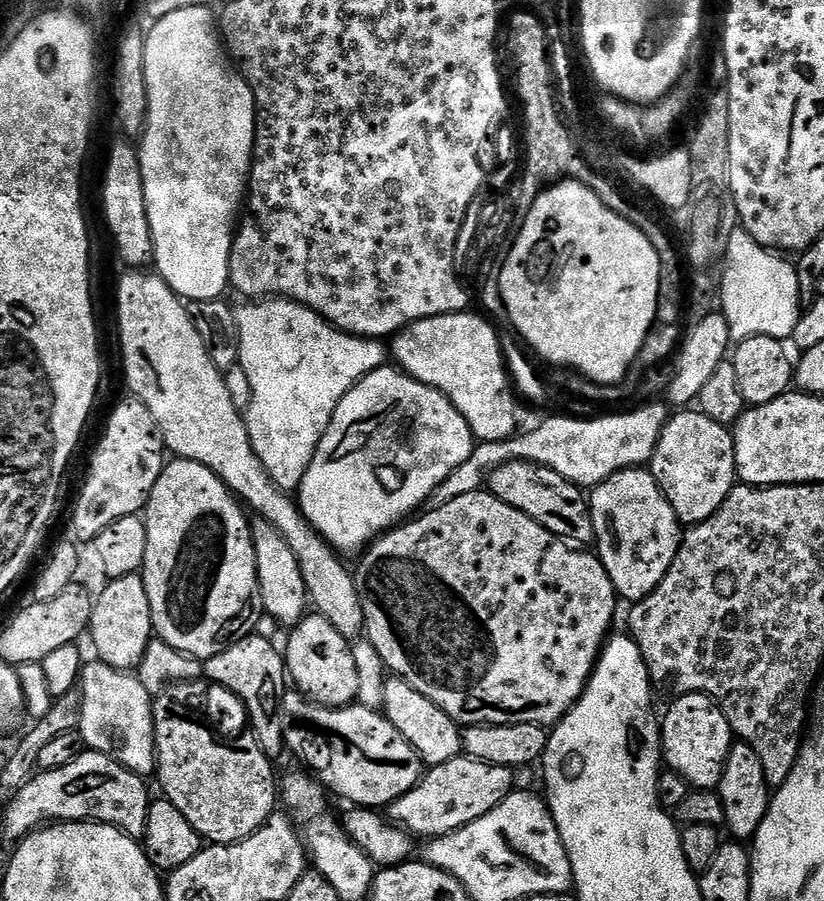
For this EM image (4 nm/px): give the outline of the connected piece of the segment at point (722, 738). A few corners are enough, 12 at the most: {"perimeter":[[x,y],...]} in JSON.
{"perimeter":[[702,692],[662,716],[662,760],[719,789],[734,737]]}

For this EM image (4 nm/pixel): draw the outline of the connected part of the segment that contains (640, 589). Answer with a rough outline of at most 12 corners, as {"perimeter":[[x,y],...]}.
{"perimeter":[[647,467],[591,489],[594,544],[617,597],[666,578],[680,519]]}

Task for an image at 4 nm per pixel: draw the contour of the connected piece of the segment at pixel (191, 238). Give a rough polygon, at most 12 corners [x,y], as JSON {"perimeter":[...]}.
{"perimeter":[[211,7],[147,29],[155,271],[229,291],[256,99]]}

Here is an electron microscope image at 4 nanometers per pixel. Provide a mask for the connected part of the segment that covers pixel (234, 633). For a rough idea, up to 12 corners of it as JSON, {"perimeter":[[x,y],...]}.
{"perimeter":[[209,468],[142,513],[155,635],[201,662],[250,628],[252,526]]}

